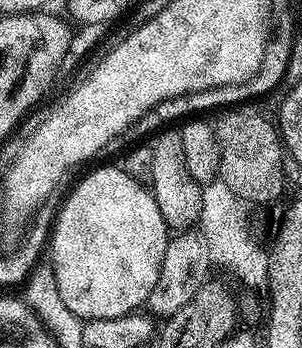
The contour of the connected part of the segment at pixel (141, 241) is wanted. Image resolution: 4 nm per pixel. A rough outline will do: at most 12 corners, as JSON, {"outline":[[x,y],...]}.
{"outline":[[87,174],[51,230],[83,322],[140,310],[171,230],[142,182]]}

